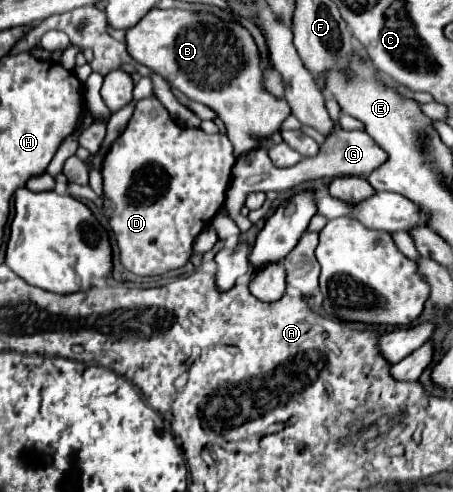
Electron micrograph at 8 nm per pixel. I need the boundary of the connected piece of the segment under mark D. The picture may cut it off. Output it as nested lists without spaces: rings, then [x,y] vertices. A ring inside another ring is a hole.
[[[156,97],[140,99],[126,131],[116,139],[102,165],[104,205],[108,207],[108,219],[112,217],[110,225],[120,249],[122,265],[140,277],[162,275],[182,267],[190,259],[194,237],[224,205],[234,163],[232,143],[226,135],[208,135],[202,129],[184,129],[172,121],[170,113],[162,107],[162,103],[158,103]]]

